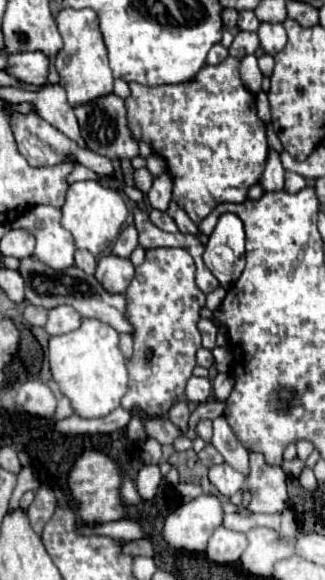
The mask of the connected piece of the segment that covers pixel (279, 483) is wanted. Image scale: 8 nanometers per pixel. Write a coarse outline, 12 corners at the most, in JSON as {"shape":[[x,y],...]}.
{"shape":[[249,449],[247,505],[227,511],[281,513],[285,473]]}

